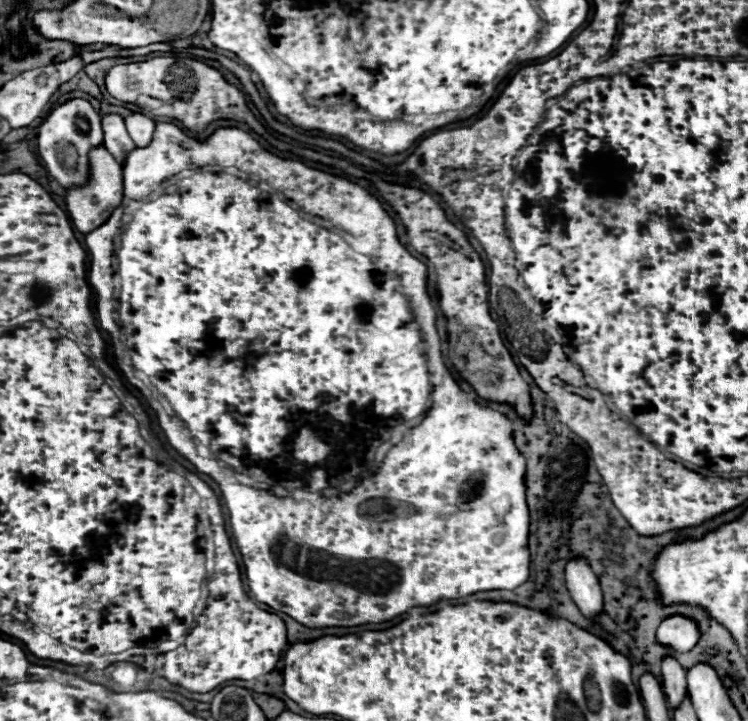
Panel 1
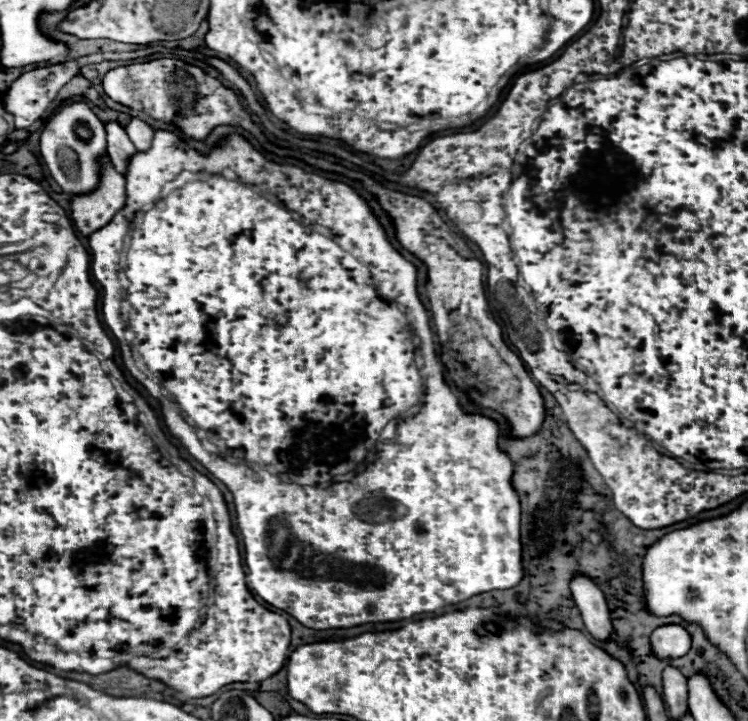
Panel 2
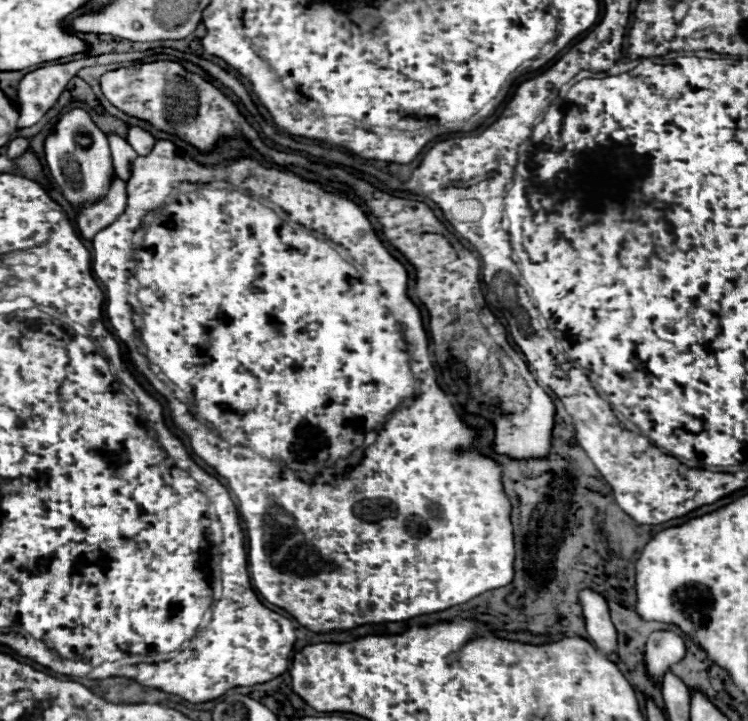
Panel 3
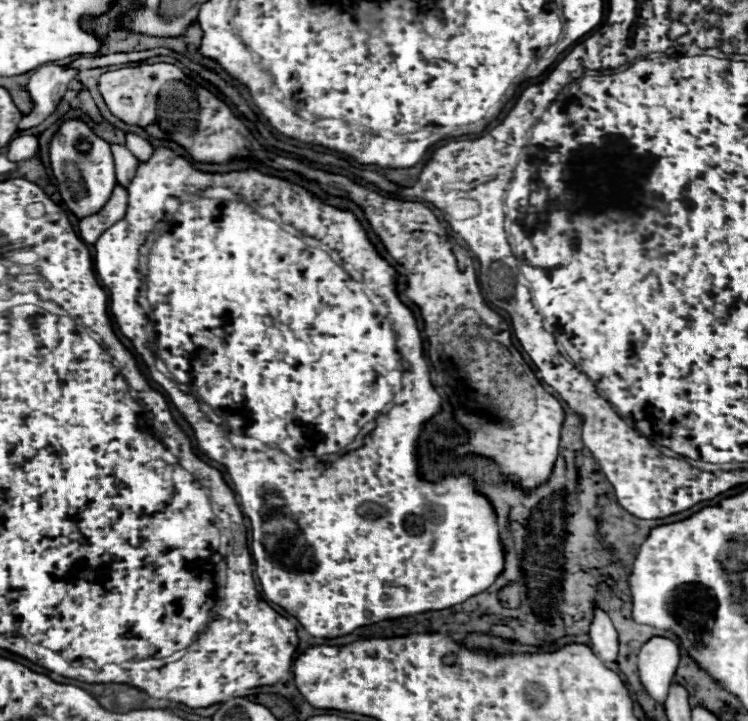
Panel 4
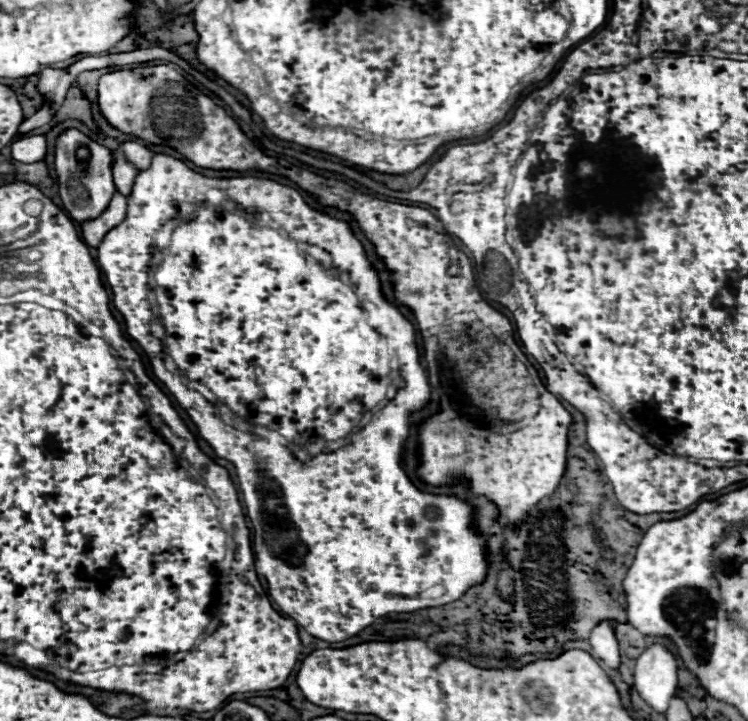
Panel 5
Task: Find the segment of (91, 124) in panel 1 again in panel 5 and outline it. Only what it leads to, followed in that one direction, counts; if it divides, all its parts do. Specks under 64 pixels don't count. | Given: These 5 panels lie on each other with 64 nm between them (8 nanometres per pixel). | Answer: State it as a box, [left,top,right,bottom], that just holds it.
[54,128,116,222]

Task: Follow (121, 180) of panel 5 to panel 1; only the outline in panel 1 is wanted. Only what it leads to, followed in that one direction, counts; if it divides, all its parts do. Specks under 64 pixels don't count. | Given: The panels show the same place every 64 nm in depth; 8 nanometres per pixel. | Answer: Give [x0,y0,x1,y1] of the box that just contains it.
[102,114,136,164]

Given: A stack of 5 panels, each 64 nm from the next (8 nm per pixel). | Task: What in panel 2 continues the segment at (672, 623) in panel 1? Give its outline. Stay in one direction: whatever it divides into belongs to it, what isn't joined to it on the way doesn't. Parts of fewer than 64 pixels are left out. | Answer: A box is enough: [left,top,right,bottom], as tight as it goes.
[650,624,692,658]

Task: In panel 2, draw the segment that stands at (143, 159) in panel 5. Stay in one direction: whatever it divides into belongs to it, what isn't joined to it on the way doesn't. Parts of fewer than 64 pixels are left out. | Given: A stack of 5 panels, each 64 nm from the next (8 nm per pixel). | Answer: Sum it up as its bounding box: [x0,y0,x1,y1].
[126,118,154,152]

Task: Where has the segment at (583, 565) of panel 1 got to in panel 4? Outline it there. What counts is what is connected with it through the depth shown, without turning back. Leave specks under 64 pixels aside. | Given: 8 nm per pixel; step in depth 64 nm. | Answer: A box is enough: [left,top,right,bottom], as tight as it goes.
[590,608,618,662]

